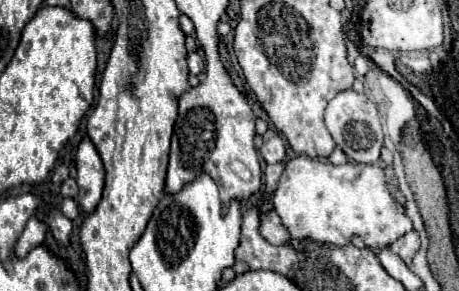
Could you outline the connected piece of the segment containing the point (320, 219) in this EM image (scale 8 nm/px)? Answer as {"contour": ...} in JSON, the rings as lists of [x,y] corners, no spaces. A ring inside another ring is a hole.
{"contour":[[[298,155],[286,163],[278,189],[274,193],[274,209],[280,215],[282,225],[288,229],[290,241],[308,239],[308,241],[314,241],[316,245],[324,243],[324,245],[342,247],[342,245],[348,245],[354,235],[360,235],[370,249],[384,249],[404,233],[412,231],[410,219],[398,211],[396,201],[392,199],[386,187],[384,169],[378,165],[362,165],[362,163],[332,165],[322,159],[310,159],[306,155]]]}

